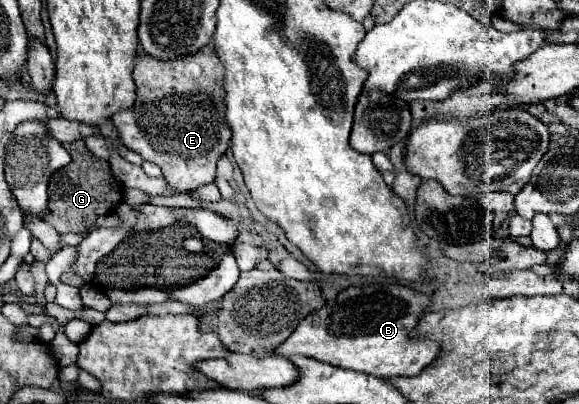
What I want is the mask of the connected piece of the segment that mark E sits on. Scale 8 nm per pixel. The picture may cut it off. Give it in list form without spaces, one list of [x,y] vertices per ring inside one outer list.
[[[204,46],[192,56],[174,60],[158,60],[150,54],[138,54],[134,64],[136,102],[130,108],[118,110],[112,116],[112,124],[118,130],[122,146],[138,152],[144,160],[162,168],[166,182],[178,192],[196,190],[202,184],[210,184],[216,178],[216,162],[230,144],[230,128],[224,122],[224,92],[222,92],[222,64],[214,56],[214,48]]]

